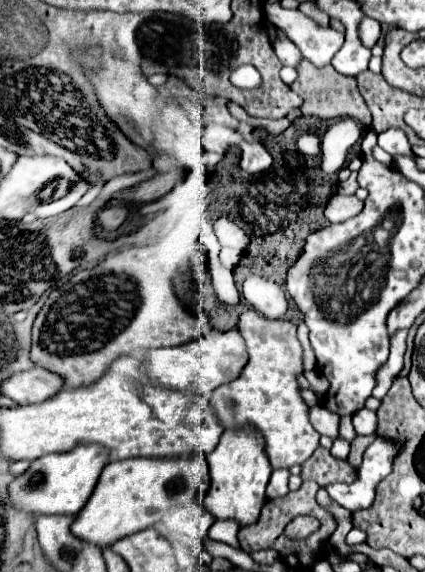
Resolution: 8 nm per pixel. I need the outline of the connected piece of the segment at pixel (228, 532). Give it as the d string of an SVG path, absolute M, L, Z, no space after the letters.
M234 520L216 521L209 529L209 537L224 542L234 548L241 549L237 539L239 526Z

